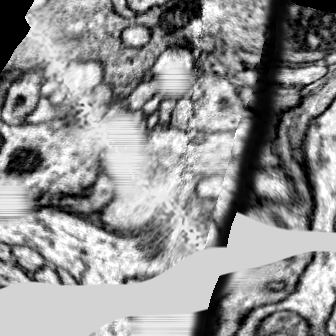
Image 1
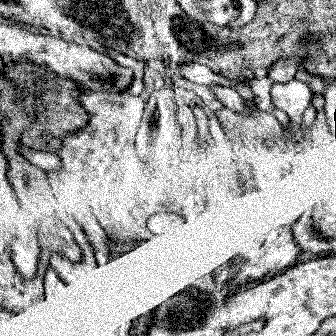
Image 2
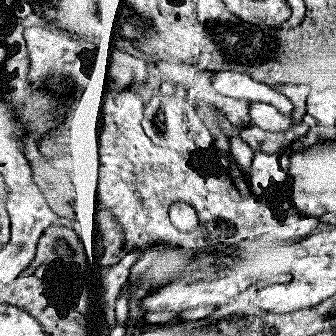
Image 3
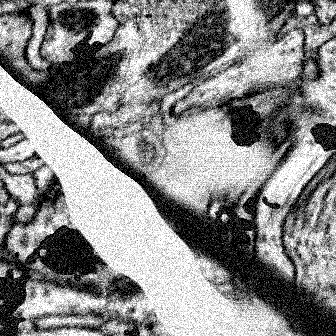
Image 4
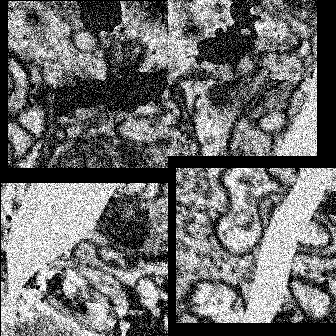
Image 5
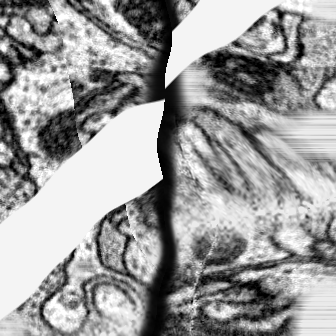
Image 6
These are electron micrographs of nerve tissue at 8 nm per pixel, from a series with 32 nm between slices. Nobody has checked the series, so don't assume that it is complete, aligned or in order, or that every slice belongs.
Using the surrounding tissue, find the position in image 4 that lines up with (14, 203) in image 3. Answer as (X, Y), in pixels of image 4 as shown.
(286, 261)

